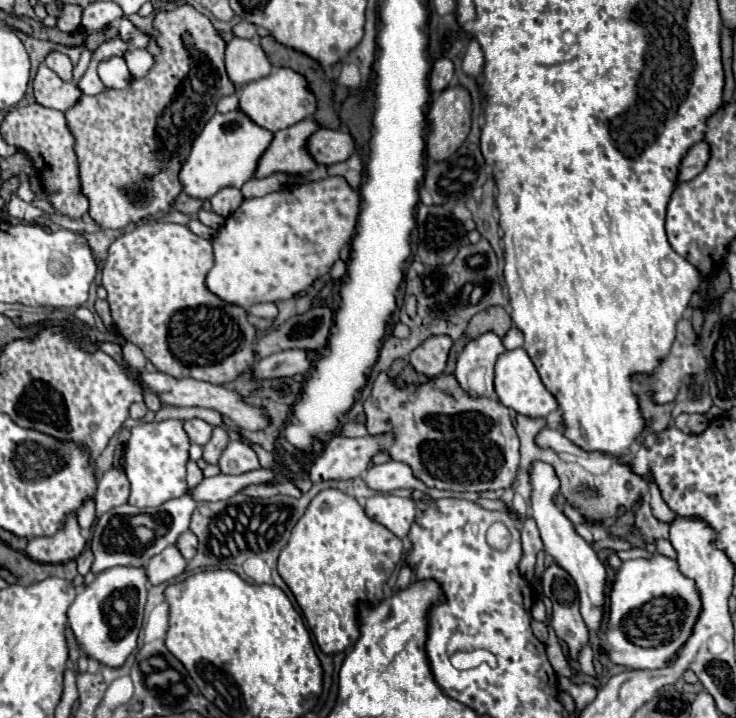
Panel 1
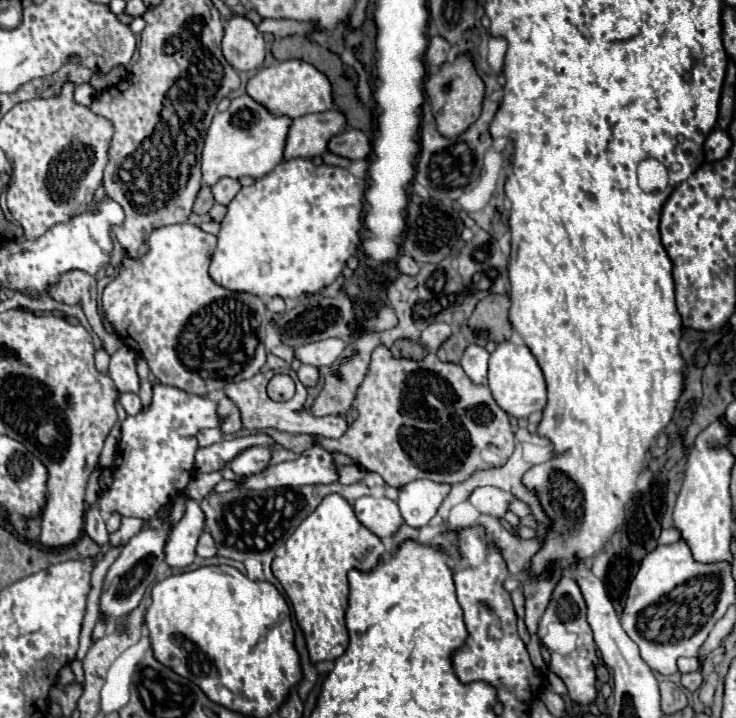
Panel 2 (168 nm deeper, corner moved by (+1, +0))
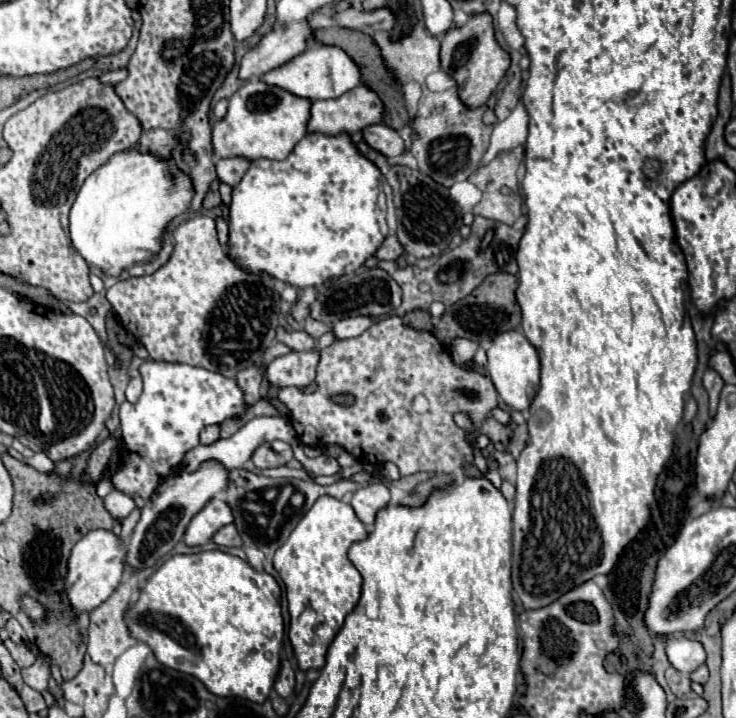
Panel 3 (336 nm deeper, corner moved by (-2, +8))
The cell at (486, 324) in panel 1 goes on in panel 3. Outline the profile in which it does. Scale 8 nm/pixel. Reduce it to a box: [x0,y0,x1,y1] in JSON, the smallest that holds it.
[433,272,521,346]

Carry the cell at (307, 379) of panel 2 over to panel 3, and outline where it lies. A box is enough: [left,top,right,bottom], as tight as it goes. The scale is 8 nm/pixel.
[279,316,513,476]

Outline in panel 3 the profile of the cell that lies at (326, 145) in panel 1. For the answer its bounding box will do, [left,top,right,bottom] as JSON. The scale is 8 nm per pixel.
[363,124,407,158]

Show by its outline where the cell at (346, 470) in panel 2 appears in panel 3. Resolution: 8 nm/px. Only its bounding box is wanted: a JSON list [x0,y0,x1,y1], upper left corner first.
[293,444,341,476]

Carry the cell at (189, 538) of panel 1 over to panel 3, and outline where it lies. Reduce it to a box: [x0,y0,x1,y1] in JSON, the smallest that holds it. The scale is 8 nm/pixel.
[213,524,243,548]

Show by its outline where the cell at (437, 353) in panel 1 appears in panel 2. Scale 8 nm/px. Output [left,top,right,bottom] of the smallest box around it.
[418,322,452,352]

